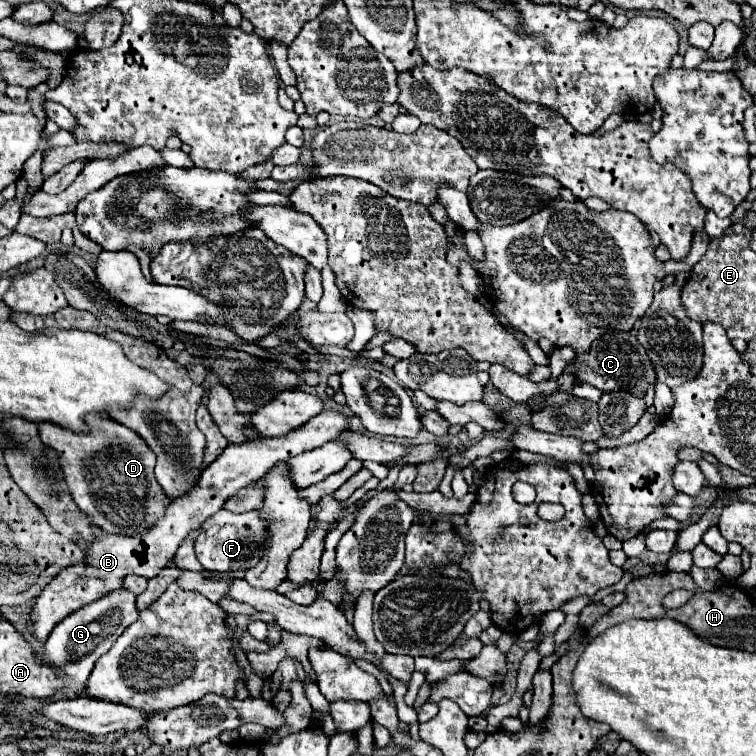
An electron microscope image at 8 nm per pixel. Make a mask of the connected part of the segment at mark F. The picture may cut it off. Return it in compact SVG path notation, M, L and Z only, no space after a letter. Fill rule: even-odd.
M220 509L212 517L208 517L206 523L202 525L200 535L196 537L196 543L194 543L196 557L202 563L202 567L212 573L250 569L262 559L266 537L268 537L268 523L260 517L258 511L238 515L238 513Z

